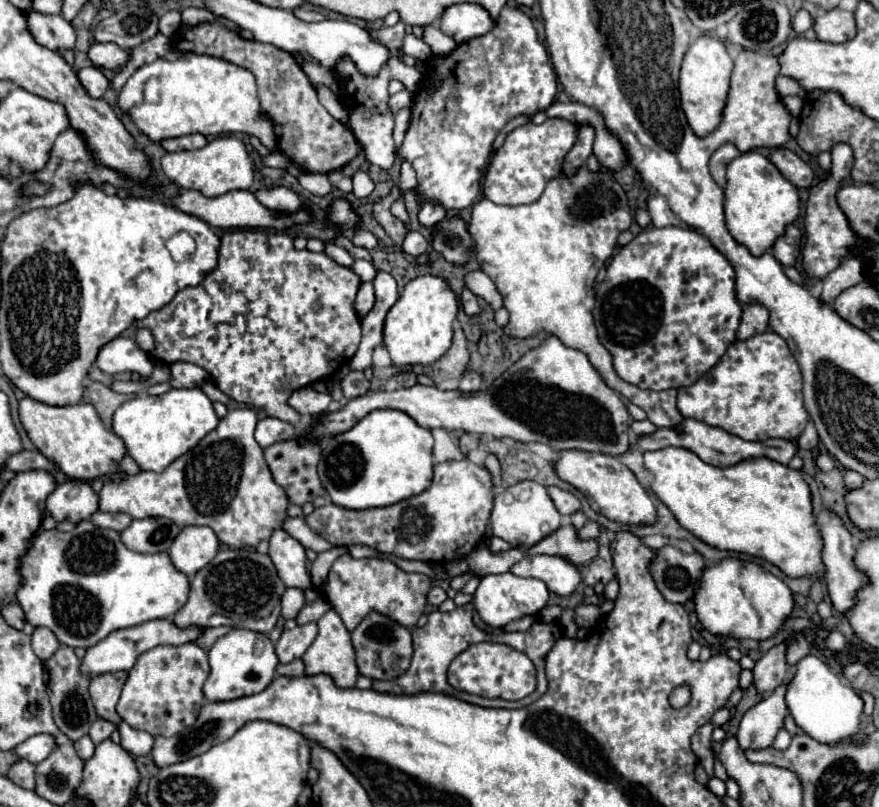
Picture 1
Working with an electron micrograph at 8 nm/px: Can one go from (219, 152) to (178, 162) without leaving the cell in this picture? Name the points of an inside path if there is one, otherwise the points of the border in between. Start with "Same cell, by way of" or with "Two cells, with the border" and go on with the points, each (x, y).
Same cell, by way of (185, 156)

